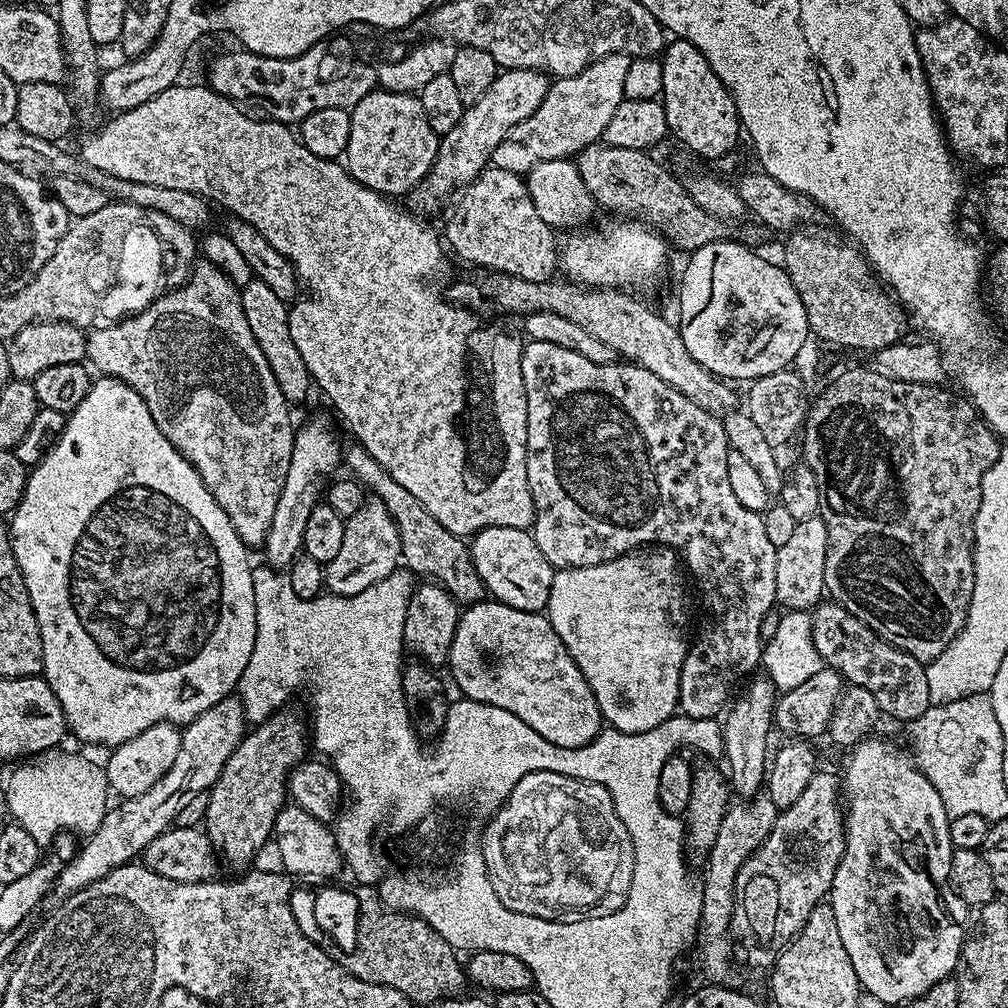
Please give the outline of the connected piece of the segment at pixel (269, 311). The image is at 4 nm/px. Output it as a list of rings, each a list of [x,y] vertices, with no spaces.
[[[252,279],[249,284],[240,291],[243,313],[250,330],[253,331],[254,340],[265,355],[271,373],[274,374],[278,388],[289,404],[296,406],[296,403],[304,401],[309,390],[312,390],[314,381],[306,368],[306,362],[299,354],[298,348],[290,335],[289,314],[287,301],[279,298],[270,286],[258,279]]]

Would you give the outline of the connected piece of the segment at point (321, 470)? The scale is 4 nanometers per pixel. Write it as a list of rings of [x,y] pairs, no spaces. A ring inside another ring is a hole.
[[[326,419],[312,420],[297,429],[282,493],[274,508],[267,538],[262,545],[262,552],[266,554],[265,561],[269,567],[277,570],[287,569],[293,558],[301,553],[307,519],[310,518],[314,506],[321,503],[329,480],[336,474],[336,468],[341,467],[343,456],[343,447]]]

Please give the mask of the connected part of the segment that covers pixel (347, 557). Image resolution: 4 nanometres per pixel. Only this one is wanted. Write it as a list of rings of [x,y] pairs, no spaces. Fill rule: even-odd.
[[[375,498],[365,499],[355,514],[345,519],[338,558],[333,558],[324,565],[325,589],[334,596],[362,594],[366,586],[374,586],[374,582],[382,582],[382,578],[397,571],[401,560],[398,526],[394,518],[382,501]]]

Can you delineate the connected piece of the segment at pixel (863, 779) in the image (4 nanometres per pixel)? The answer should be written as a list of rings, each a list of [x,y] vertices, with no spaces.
[[[869,738],[860,741],[847,753],[848,761],[844,764],[844,780],[842,776],[842,796],[846,801],[846,831],[844,833],[844,853],[838,862],[838,870],[834,874],[834,882],[830,893],[830,903],[834,910],[834,918],[838,922],[838,934],[842,938],[842,946],[846,946],[846,954],[850,954],[850,962],[854,966],[854,974],[858,974],[861,989],[867,995],[878,998],[885,1006],[892,1004],[907,1005],[909,1000],[925,996],[938,982],[949,979],[957,971],[960,962],[960,947],[964,944],[964,933],[968,926],[969,905],[952,888],[950,878],[950,858],[952,845],[948,842],[948,825],[946,813],[942,806],[942,798],[938,798],[938,790],[930,786],[930,782],[920,772],[915,760],[907,751],[904,752],[896,744],[888,740]]]

